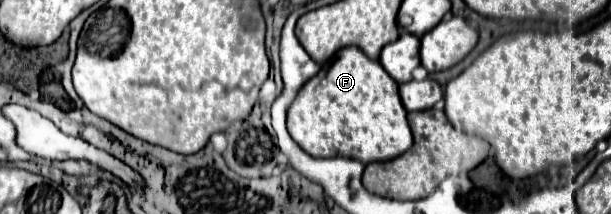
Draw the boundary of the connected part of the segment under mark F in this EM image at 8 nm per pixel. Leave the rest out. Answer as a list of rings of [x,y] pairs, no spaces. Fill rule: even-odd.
[[[355,46],[339,50],[329,62],[321,66],[321,72],[301,88],[295,102],[287,110],[287,130],[291,138],[313,158],[345,156],[363,164],[387,162],[407,152],[413,144],[411,128],[407,124],[407,110],[401,104],[397,82],[383,70],[381,62],[367,58]]]

